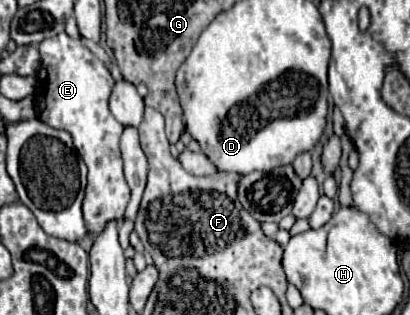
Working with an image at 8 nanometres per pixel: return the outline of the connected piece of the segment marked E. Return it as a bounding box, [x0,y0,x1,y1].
[35,31,129,235]

